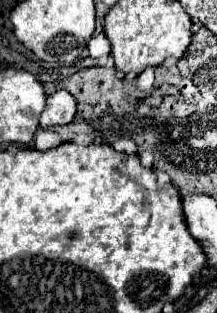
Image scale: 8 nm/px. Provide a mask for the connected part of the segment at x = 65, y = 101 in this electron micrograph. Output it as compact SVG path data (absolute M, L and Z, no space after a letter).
M58 90L48 96L48 106L40 116L40 126L48 130L52 126L70 124L76 116L76 110L78 110L78 104L74 96L68 90Z

